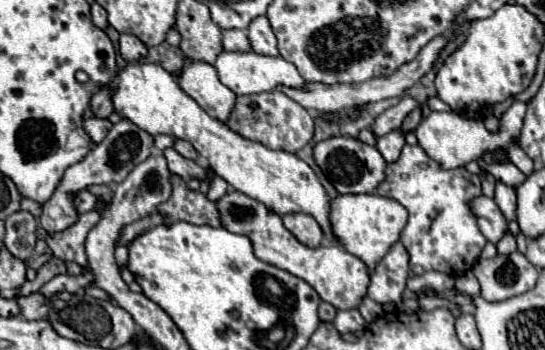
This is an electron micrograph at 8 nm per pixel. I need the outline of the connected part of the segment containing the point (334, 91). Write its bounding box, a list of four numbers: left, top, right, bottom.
[275,37,447,113]

